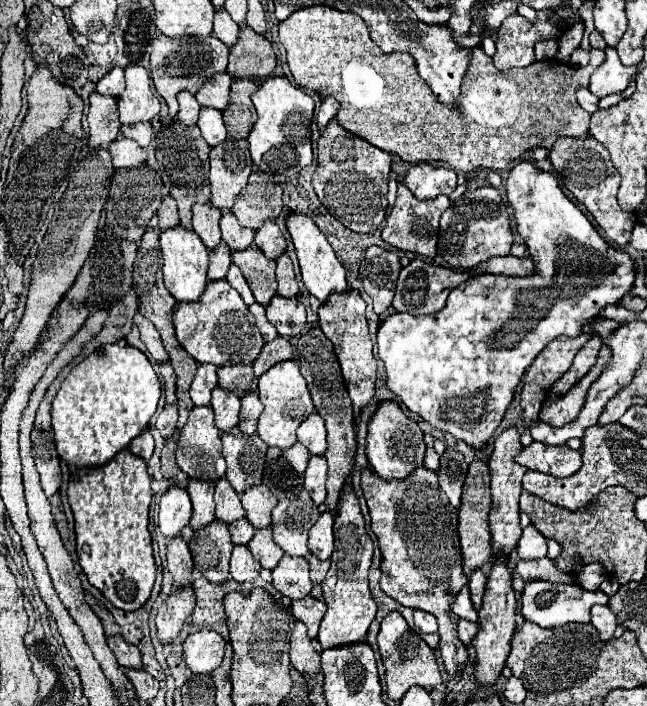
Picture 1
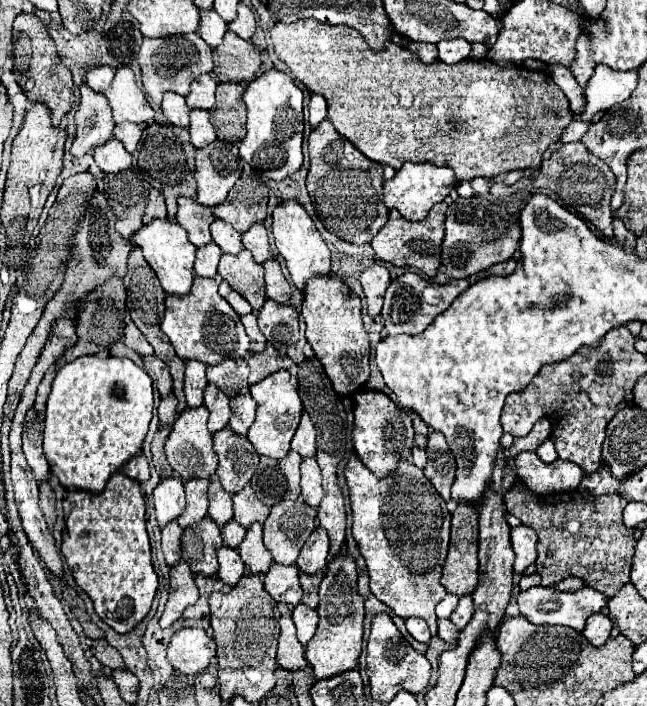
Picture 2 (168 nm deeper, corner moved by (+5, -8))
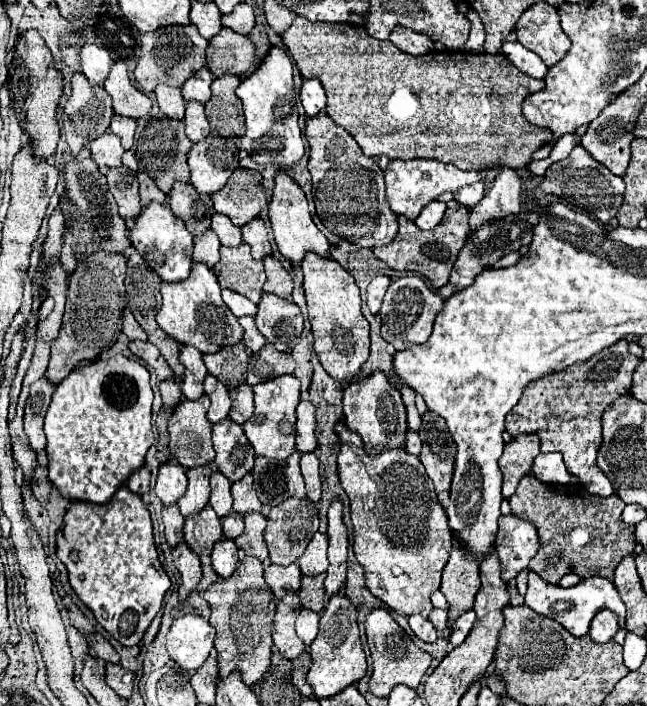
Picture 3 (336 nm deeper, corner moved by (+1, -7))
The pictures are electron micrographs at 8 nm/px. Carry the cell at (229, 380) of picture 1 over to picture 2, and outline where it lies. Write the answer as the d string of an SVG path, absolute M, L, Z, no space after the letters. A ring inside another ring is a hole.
M223 360L221 364L207 366L207 380L221 388L229 398L237 394L247 394L249 366L245 360Z

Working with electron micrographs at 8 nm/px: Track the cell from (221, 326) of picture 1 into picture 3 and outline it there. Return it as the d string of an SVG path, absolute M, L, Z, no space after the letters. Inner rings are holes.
M195 263L185 283L163 283L163 305L157 313L159 327L179 345L191 345L201 353L217 353L243 341L243 327L221 299L221 287L215 273L203 263Z

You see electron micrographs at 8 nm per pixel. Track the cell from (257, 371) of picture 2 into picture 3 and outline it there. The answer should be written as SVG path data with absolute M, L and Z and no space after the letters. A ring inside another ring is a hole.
M267 343L259 353L253 353L249 357L249 369L247 369L247 385L257 385L269 379L275 379L285 373L293 373L295 361L289 353L277 351L271 343Z

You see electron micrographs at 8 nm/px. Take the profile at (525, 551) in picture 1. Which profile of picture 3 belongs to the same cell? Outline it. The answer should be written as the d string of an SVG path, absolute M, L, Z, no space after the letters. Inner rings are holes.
M501 515L495 547L501 557L503 579L513 585L515 577L527 569L529 561L537 555L541 543L533 523L515 515Z

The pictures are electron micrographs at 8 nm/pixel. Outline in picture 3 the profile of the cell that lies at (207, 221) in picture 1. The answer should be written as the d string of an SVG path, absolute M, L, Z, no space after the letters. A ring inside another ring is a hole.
M173 183L169 193L171 211L183 219L187 231L191 235L201 235L211 229L211 217L215 215L213 203L209 195L197 195L191 183Z

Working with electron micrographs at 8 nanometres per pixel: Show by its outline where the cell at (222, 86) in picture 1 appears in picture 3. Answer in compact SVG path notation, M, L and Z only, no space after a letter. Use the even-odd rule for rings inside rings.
M203 67L195 75L191 75L191 79L187 79L187 83L181 87L183 97L187 101L207 103L211 99L211 83L213 83L213 75L207 67Z

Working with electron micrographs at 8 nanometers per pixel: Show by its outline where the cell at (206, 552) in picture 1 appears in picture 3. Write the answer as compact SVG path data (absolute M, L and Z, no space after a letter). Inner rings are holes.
M207 505L205 511L199 511L197 515L189 515L185 519L185 543L189 549L199 557L209 557L213 545L223 537L221 519L217 513Z

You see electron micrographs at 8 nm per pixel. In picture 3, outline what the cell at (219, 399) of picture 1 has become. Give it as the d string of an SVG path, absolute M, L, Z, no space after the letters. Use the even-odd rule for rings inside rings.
M207 375L207 379L205 379L205 395L211 399L207 419L215 425L215 423L219 423L221 419L225 419L229 415L229 409L231 409L229 389L219 379L215 379L213 375Z

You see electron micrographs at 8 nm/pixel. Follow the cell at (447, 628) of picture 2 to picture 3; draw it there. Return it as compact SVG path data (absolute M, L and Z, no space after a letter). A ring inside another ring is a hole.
M433 609L429 619L431 619L431 623L435 625L437 631L445 631L445 629L447 629L447 611L443 611L443 609Z

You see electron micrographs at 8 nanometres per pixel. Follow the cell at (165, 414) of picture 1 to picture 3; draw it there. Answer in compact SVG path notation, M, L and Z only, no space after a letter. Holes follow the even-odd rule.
M161 381L159 385L161 395L163 395L163 407L165 409L175 409L181 403L181 387L175 381Z

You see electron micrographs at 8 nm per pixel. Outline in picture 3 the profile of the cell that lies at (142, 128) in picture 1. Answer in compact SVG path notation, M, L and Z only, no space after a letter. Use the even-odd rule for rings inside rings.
M113 115L111 119L111 127L109 127L115 135L121 137L121 143L125 149L131 149L135 145L135 121L129 117L121 117L121 115Z

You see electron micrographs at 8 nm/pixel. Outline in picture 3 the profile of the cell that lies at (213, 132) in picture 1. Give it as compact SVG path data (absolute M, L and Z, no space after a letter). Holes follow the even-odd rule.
M197 101L187 103L187 111L185 111L185 135L193 141L199 143L209 135L209 123L205 117L205 107Z

